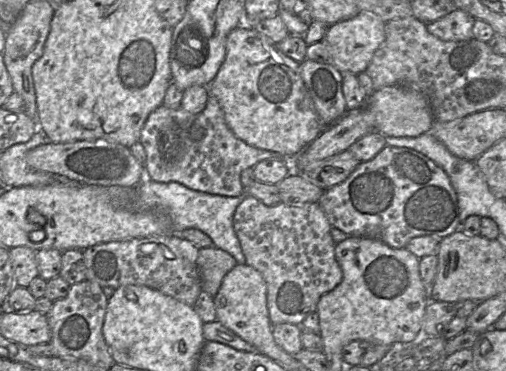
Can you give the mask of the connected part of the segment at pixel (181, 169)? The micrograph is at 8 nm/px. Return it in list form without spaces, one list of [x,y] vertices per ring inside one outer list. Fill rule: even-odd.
[[[210,92],[205,109],[198,114],[191,114],[181,107],[169,109],[163,104],[156,108],[141,130],[140,142],[147,155],[146,179],[160,183],[178,182],[196,191],[230,197],[245,195],[241,183],[243,170],[266,159],[284,159],[291,164],[294,158],[253,147],[237,138],[226,124],[217,98]]]

